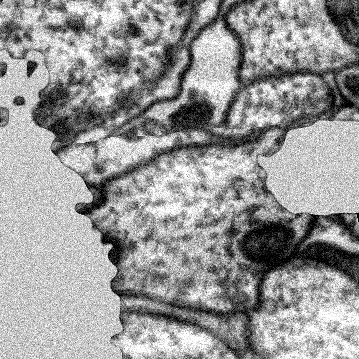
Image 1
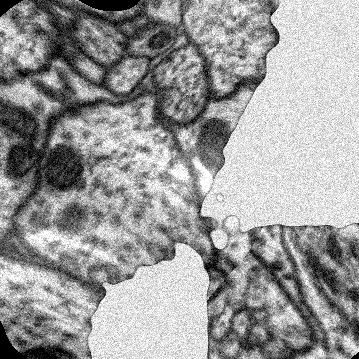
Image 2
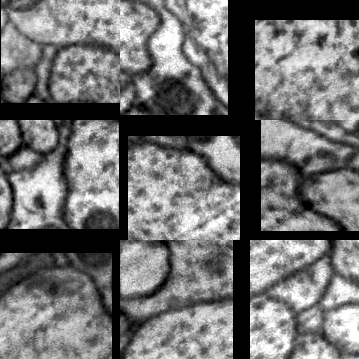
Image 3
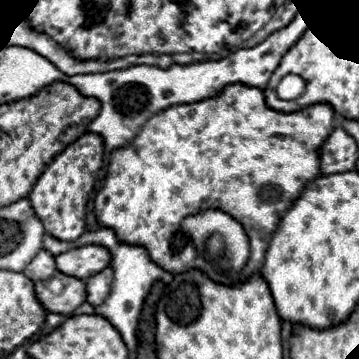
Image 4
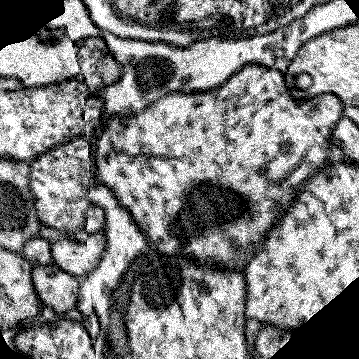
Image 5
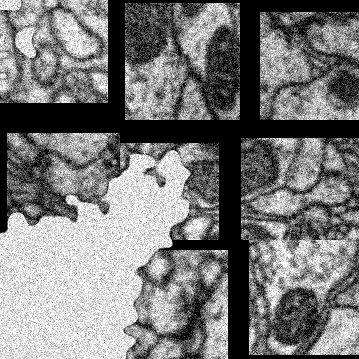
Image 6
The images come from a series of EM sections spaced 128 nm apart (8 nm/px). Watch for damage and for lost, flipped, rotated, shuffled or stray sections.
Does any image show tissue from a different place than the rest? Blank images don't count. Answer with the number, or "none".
6

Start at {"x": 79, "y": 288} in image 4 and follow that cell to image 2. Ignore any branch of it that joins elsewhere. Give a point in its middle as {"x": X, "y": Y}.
{"x": 101, "y": 46}

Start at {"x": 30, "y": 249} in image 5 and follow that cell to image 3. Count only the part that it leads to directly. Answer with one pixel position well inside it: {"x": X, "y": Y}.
{"x": 17, "y": 87}

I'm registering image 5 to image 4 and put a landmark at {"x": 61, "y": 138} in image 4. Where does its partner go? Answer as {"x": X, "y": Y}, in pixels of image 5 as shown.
{"x": 70, "y": 131}

